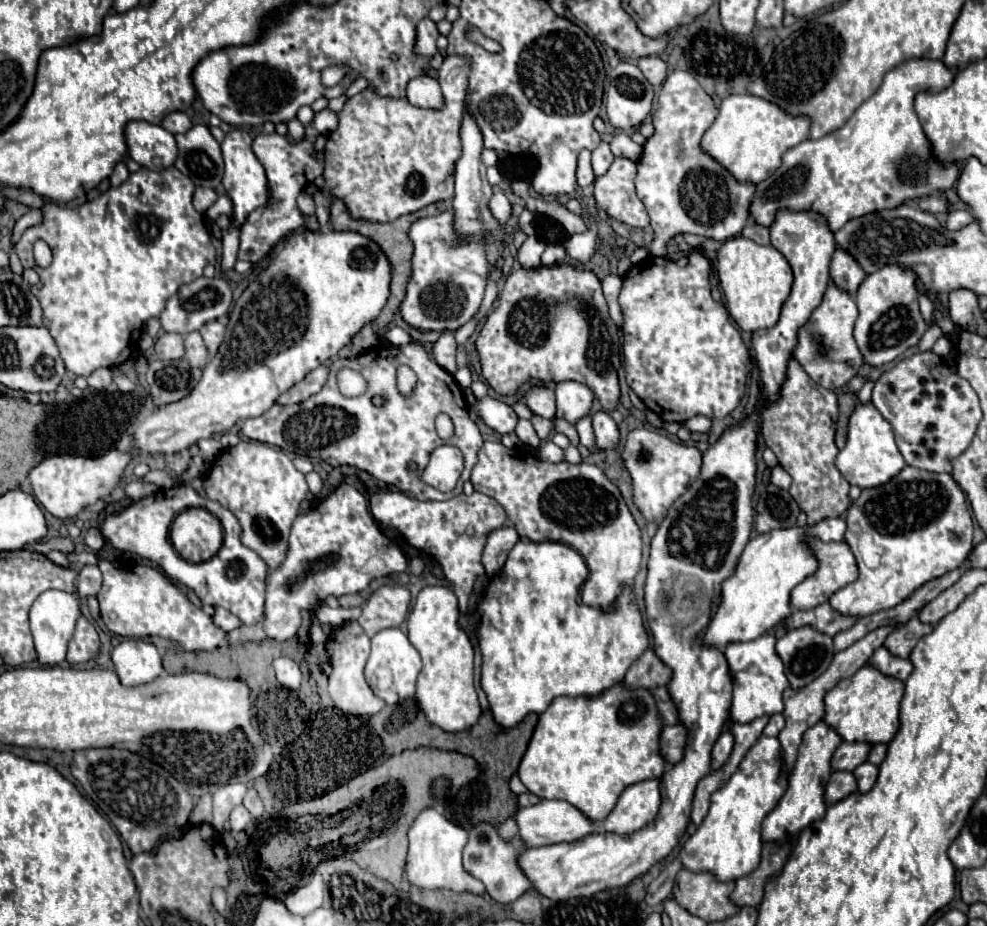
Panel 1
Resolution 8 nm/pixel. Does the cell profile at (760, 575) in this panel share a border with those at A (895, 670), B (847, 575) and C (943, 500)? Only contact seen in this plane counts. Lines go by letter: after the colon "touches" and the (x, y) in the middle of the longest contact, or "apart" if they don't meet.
A: apart
B: touches (818, 563)
C: touches (846, 528)

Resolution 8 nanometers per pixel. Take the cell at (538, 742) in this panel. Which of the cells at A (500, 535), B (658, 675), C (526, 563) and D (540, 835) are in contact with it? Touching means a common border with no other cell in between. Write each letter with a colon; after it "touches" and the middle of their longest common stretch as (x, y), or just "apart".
A: apart
B: touches (636, 687)
C: touches (581, 695)
D: touches (576, 808)

